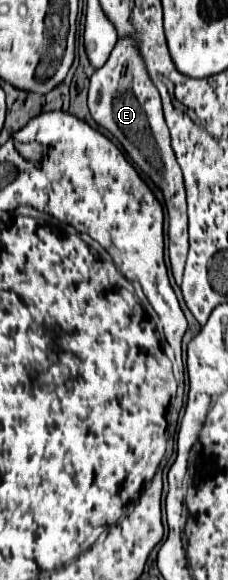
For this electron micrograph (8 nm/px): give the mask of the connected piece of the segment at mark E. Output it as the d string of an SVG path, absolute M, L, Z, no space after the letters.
M133 39L117 41L107 63L97 69L91 77L89 85L89 111L93 119L111 131L131 155L133 163L145 171L155 185L161 187L165 195L165 203L169 209L169 257L171 271L177 283L181 283L183 267L187 259L187 201L185 201L185 185L179 163L171 149L169 129L163 119L161 97L151 79L147 77L147 69L143 69L143 59L139 57L137 43Z

